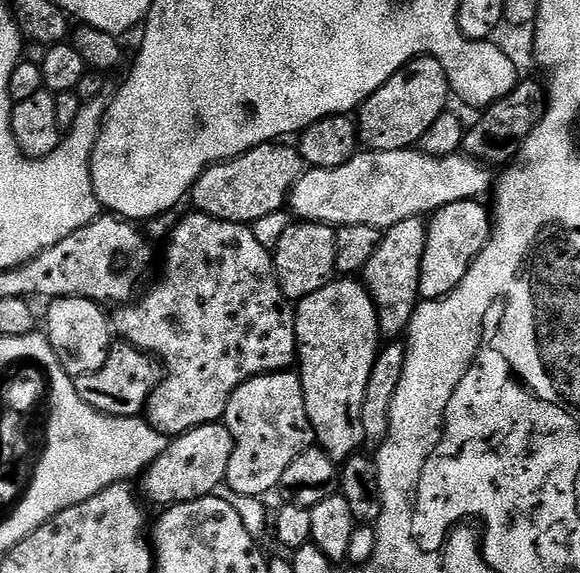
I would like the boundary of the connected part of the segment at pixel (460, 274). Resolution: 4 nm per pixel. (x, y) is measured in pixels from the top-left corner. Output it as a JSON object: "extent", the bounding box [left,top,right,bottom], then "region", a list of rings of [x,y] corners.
{"extent":[419,200,491,300],"region":[[[477,200],[454,202],[433,212],[428,223],[426,251],[423,254],[419,279],[421,300],[444,299],[462,281],[469,265],[480,255],[491,238],[491,214]]]}

